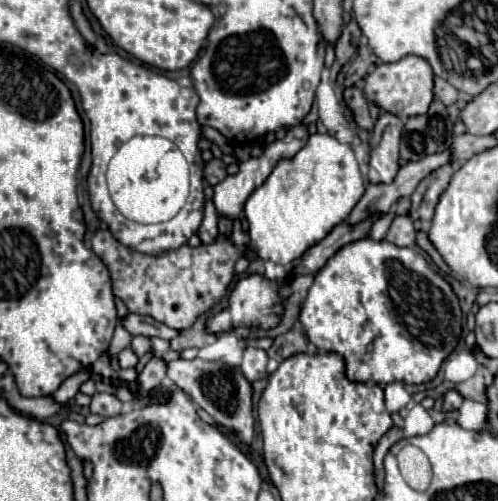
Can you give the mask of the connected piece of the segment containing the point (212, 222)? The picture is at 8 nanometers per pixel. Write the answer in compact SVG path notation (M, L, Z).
M208 200L206 208L204 208L204 220L200 224L198 236L202 240L202 244L212 244L218 238L218 212L214 208L214 204Z

